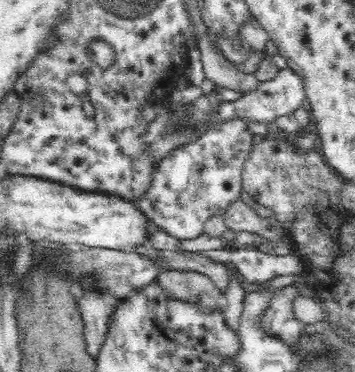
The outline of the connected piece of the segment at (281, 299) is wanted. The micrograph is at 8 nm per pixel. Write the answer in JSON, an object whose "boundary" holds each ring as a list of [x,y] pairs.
{"boundary":[[[287,284],[279,289],[271,305],[266,309],[267,313],[263,324],[269,332],[281,335],[291,344],[297,343],[298,339],[307,331],[307,324],[297,318],[295,314],[295,301],[299,299],[301,289],[297,285]]]}

